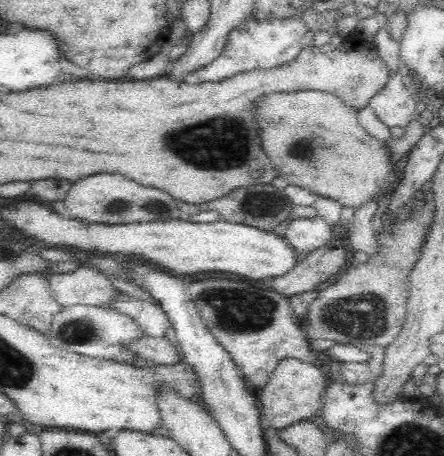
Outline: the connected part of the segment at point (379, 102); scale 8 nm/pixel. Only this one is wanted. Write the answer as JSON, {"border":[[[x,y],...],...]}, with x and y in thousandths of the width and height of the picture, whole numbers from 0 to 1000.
{"border":[[[881,158],[872,186],[833,217],[831,232],[874,281],[910,281],[928,263],[939,235],[937,221],[919,206],[903,164]]]}

